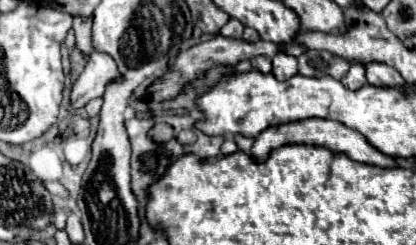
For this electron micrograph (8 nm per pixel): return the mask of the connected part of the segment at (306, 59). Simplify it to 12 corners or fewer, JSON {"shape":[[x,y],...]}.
{"shape":[[330,51],[298,57],[300,75],[342,79],[350,63]]}

